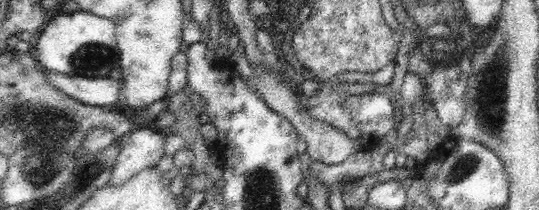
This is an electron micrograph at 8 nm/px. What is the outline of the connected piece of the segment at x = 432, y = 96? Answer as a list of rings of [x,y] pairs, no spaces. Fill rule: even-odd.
[[[458,66],[432,71],[424,77],[429,100],[433,100],[433,108],[441,118],[441,123],[454,131],[461,123],[466,109],[467,75],[461,74]]]

